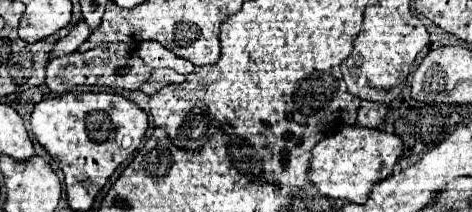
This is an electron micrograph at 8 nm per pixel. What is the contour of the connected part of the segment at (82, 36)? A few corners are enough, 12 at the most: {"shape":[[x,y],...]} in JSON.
{"shape":[[85,20],[61,38],[51,58],[73,54],[91,34]]}

